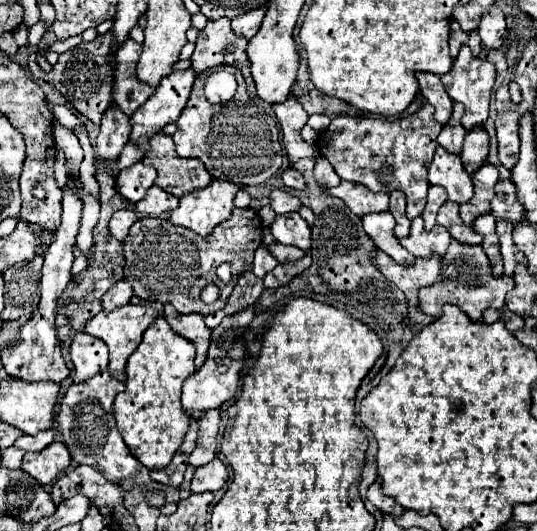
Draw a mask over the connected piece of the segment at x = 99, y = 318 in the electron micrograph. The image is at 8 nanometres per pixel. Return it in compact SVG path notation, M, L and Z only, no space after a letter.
M125 305L119 307L115 311L101 311L97 313L85 327L85 333L99 337L107 347L109 347L109 373L119 379L125 381L125 361L129 359L129 355L139 347L141 337L145 333L145 329L159 317L159 313L153 307L147 305Z

